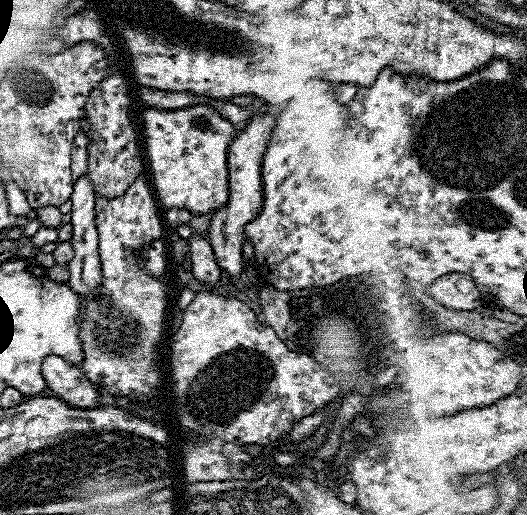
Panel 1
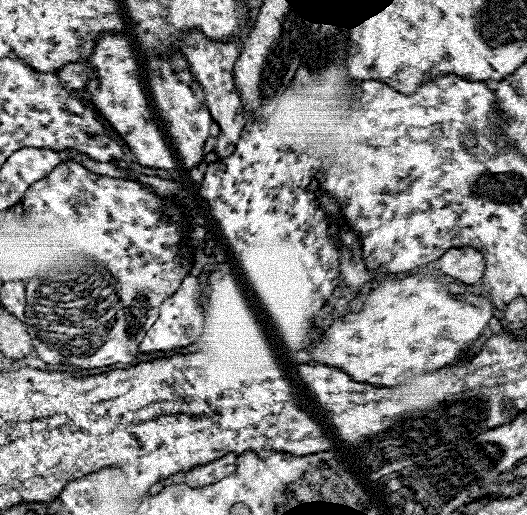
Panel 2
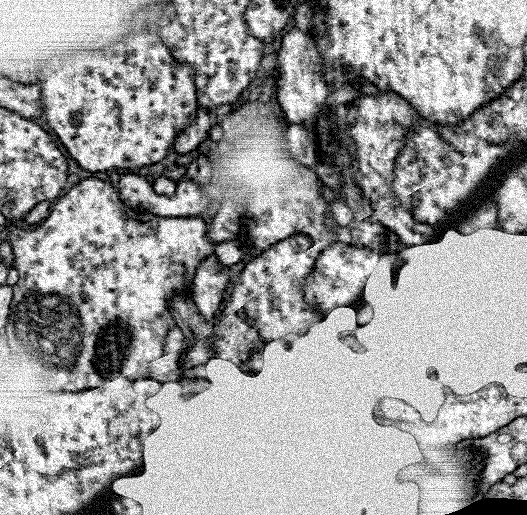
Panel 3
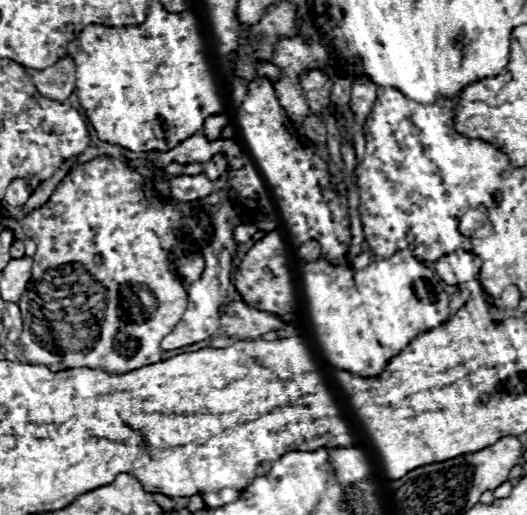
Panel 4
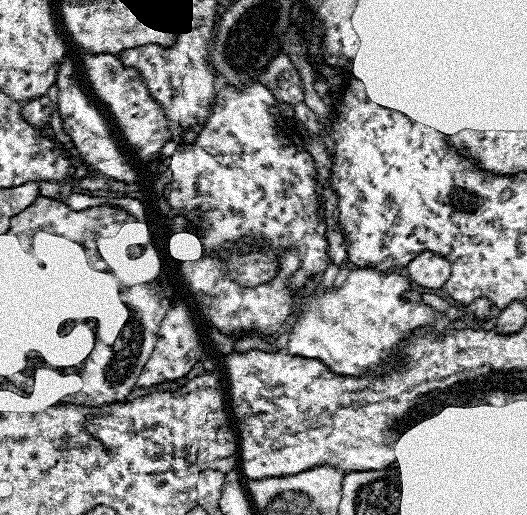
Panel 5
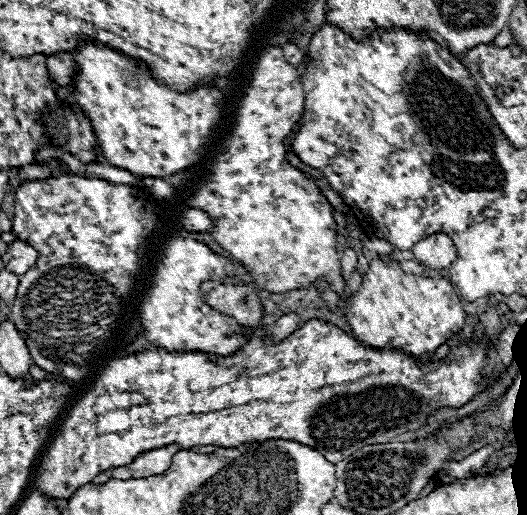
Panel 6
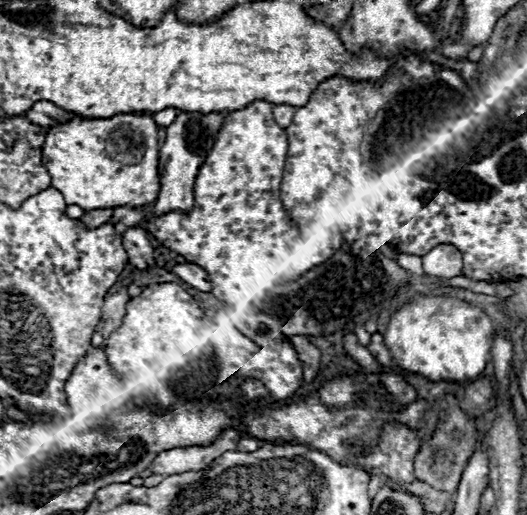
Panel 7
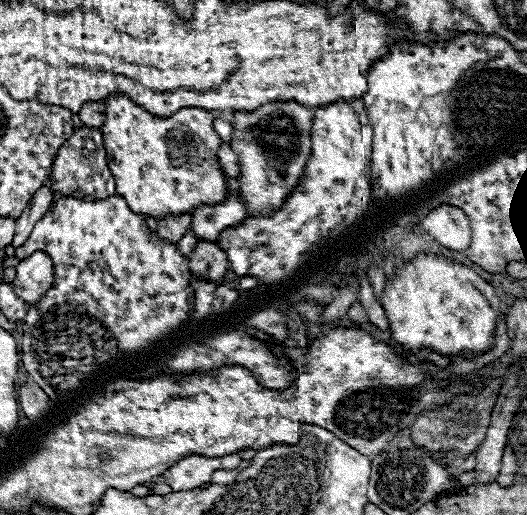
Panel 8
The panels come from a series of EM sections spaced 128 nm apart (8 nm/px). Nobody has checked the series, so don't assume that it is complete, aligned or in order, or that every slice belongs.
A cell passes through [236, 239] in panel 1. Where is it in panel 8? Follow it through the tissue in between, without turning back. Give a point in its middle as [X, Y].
[270, 144]

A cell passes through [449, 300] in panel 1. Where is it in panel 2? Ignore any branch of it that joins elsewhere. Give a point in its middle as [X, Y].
[465, 264]

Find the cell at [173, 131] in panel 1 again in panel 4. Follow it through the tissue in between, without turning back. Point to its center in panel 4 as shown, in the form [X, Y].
[153, 86]

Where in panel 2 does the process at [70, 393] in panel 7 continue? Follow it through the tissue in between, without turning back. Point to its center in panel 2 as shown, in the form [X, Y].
[180, 323]

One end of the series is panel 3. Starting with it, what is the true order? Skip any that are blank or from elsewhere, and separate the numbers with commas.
3, 4, 5, 2, 6, 8, 7, 1

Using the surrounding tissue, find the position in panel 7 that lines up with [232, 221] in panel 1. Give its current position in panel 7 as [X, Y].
[168, 227]

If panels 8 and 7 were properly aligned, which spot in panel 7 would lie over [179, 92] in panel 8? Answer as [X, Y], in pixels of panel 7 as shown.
[126, 88]

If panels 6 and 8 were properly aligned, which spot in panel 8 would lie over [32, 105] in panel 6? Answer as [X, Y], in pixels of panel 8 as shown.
[57, 147]

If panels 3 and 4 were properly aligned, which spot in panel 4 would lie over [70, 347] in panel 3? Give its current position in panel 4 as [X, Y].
[84, 325]

